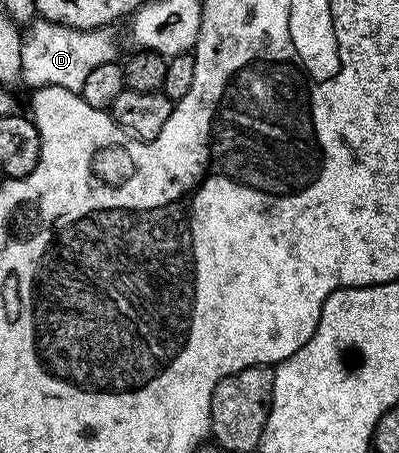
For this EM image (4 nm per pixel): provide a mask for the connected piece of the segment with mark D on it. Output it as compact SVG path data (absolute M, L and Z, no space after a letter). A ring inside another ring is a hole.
M33 20L25 26L22 34L21 80L27 81L34 89L43 89L51 85L78 93L84 87L92 70L100 67L100 63L108 63L119 56L118 49L114 46L114 37L110 32L111 30L106 27L73 29L55 21Z

